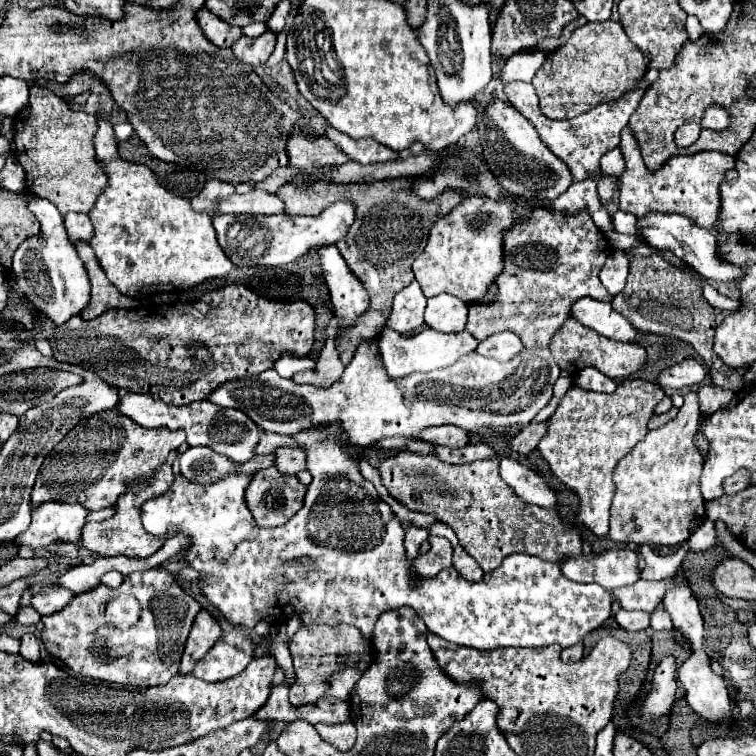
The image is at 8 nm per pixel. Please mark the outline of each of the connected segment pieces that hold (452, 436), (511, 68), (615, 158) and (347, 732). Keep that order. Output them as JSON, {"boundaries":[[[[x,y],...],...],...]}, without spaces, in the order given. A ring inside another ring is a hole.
{"boundaries":[[[[443,425],[443,427],[429,427],[423,429],[417,435],[419,441],[427,441],[431,445],[445,445],[445,447],[463,447],[469,441],[469,433],[453,427],[453,425]]],[[[523,51],[507,59],[503,69],[497,73],[499,81],[505,85],[509,81],[531,81],[535,71],[545,61],[543,51]]],[[[619,147],[601,157],[601,175],[603,177],[619,177],[621,171],[625,171],[625,163],[621,159]]],[[[345,721],[345,723],[339,723],[339,725],[317,723],[315,729],[327,743],[337,747],[339,751],[349,751],[355,745],[357,733],[355,733],[355,725],[351,721]]]]}

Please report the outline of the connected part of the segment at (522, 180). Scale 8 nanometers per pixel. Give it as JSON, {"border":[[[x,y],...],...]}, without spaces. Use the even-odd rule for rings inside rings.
{"border":[[[495,97],[479,115],[477,131],[489,169],[493,175],[497,175],[497,179],[501,179],[501,185],[515,195],[537,195],[545,201],[553,201],[573,183],[569,167],[561,163],[553,151],[549,151],[549,147],[541,141],[535,125],[513,105]]]}

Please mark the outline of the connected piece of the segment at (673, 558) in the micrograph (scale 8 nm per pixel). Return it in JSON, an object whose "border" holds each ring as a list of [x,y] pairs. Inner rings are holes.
{"border":[[[687,543],[681,545],[681,549],[677,553],[669,556],[661,556],[657,554],[649,545],[641,545],[639,547],[645,560],[645,569],[641,573],[641,579],[667,579],[671,575],[675,575],[675,571],[679,569],[681,561],[687,555]]]}

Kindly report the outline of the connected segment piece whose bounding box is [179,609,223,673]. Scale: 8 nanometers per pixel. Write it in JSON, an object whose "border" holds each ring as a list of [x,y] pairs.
{"border":[[[201,609],[195,617],[193,629],[189,633],[187,645],[185,645],[185,653],[181,657],[181,667],[179,673],[191,673],[193,667],[197,665],[197,659],[201,659],[201,655],[205,655],[205,651],[209,651],[209,647],[213,647],[213,643],[221,637],[221,627],[217,623],[217,619]]]}

